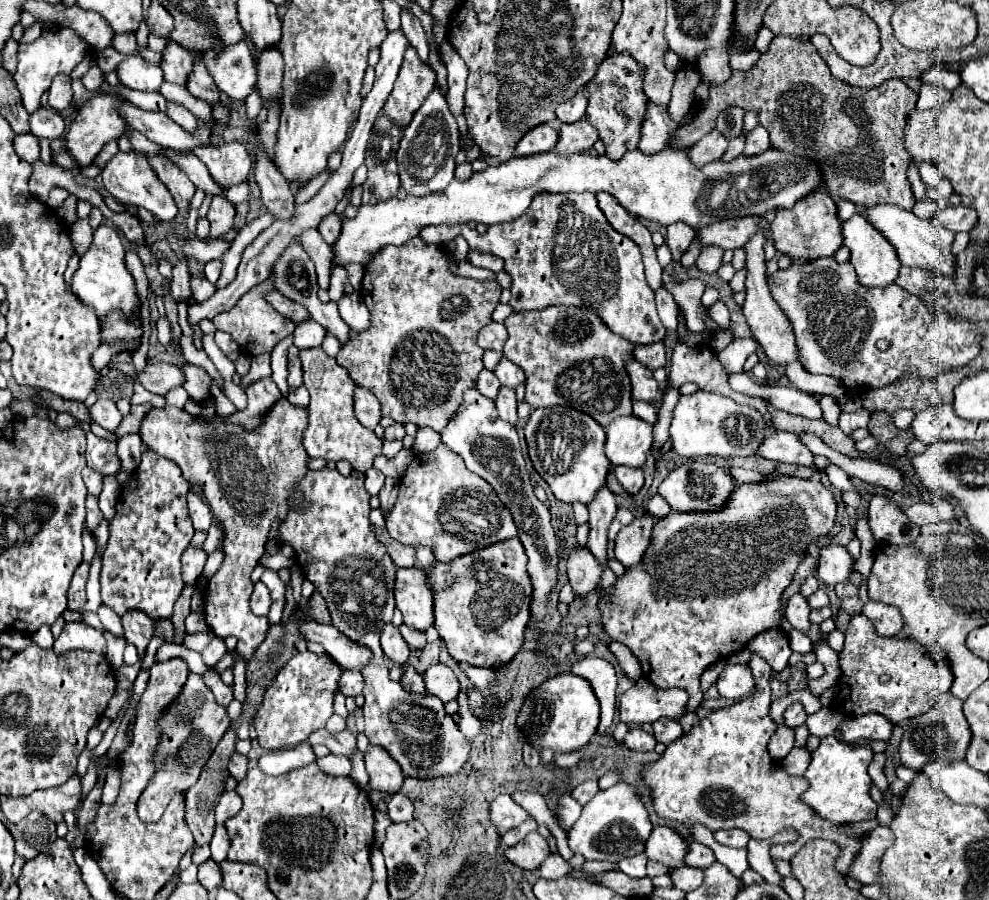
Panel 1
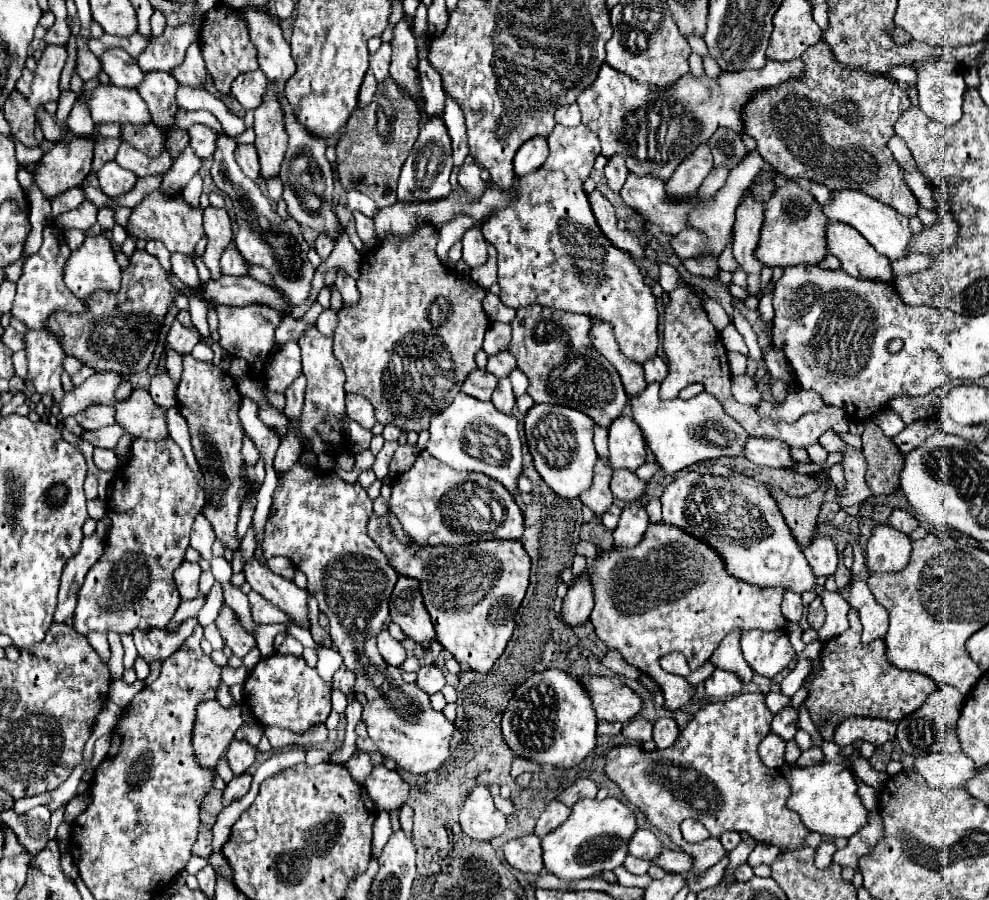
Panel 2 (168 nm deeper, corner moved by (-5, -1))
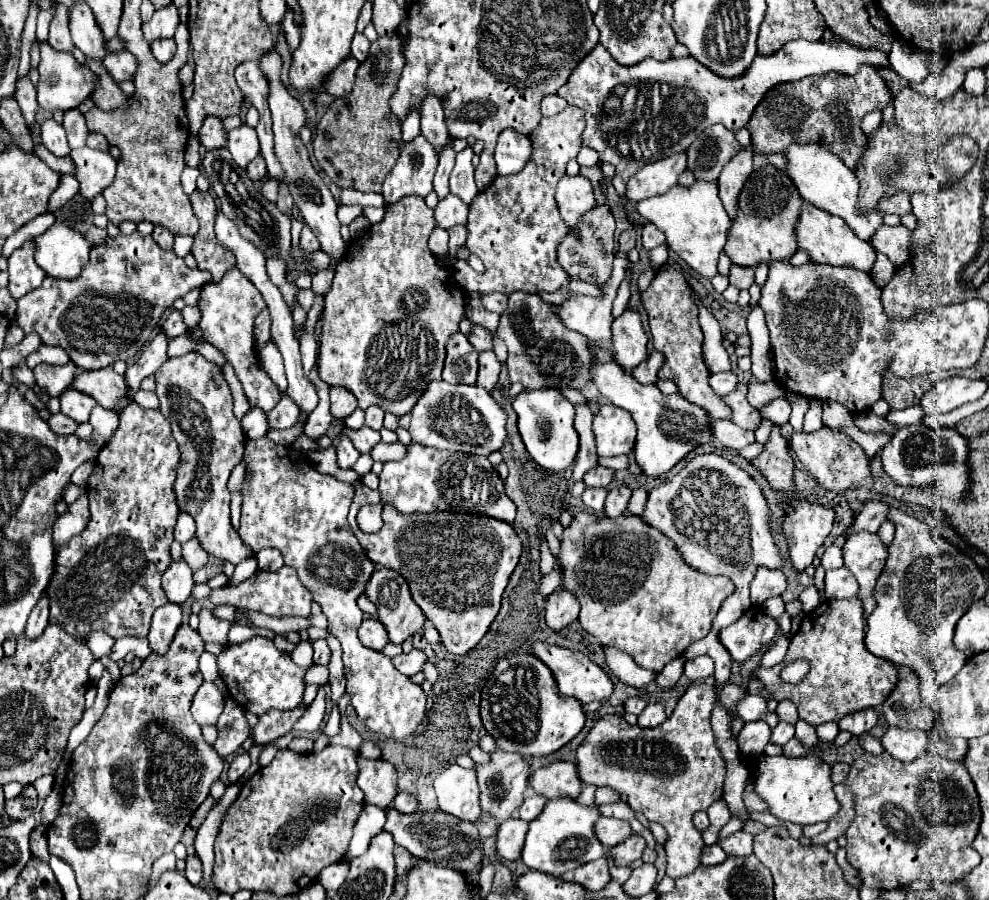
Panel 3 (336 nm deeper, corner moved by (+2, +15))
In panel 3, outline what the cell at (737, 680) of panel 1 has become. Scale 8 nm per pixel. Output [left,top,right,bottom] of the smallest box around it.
[683,656,713,680]

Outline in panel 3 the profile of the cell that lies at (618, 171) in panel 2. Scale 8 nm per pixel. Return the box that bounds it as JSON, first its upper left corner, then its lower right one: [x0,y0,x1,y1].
[557,204,615,286]

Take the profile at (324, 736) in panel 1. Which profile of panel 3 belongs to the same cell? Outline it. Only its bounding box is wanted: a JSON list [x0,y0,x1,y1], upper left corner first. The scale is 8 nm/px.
[251,708,305,744]

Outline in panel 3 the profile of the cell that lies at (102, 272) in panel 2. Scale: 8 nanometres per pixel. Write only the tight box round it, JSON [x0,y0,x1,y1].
[33,222,93,280]

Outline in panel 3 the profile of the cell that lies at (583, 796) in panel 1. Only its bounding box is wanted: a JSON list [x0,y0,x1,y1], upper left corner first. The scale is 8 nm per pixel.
[529,760,581,798]

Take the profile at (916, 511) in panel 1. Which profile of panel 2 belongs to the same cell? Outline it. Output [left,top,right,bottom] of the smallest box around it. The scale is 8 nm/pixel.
[888,510,920,534]

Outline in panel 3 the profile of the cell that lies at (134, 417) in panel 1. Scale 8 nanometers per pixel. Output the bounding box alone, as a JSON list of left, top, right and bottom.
[47,412,77,436]

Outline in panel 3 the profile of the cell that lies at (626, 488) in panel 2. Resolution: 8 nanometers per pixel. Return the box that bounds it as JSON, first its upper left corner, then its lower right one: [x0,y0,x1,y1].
[583,466,613,488]

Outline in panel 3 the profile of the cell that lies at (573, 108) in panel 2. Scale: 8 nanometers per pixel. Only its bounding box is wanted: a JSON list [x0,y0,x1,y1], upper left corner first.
[541,94,567,116]

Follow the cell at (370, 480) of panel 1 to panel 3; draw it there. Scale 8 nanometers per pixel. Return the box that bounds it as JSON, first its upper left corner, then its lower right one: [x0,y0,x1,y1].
[335,436,359,468]

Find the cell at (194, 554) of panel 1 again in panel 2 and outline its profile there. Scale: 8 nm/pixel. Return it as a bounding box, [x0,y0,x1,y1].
[174,560,202,600]

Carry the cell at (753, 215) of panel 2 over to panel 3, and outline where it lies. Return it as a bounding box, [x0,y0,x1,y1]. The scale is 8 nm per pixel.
[717,148,753,218]

